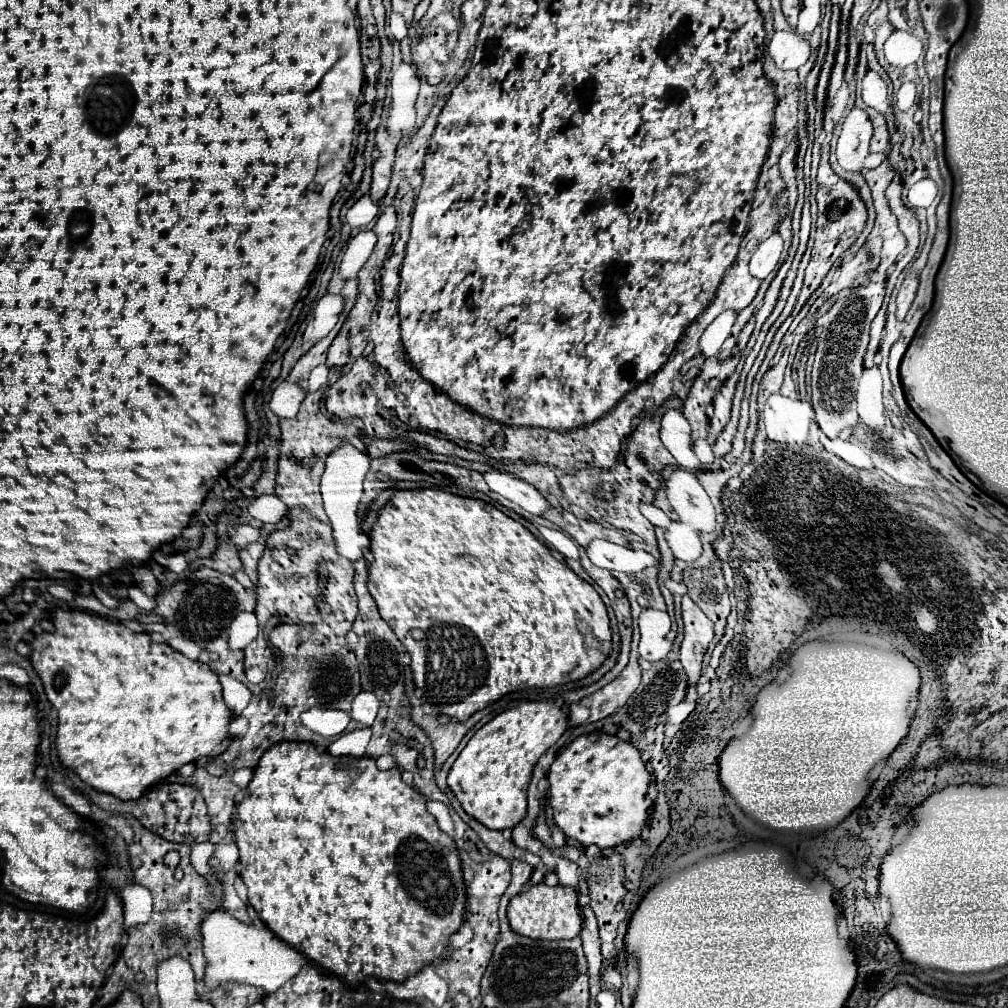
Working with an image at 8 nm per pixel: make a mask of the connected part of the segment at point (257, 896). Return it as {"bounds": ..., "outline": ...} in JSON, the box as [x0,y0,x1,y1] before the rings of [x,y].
{"bounds":[235,741,465,985],"outline":[[[281,741],[273,745],[255,767],[253,779],[247,787],[247,795],[235,809],[235,843],[239,847],[239,875],[249,889],[249,903],[257,911],[259,919],[285,943],[295,947],[313,963],[321,965],[329,973],[337,973],[349,985],[359,985],[367,977],[405,981],[415,975],[425,963],[435,963],[445,957],[449,937],[463,921],[465,895],[461,883],[461,861],[453,847],[453,839],[443,833],[435,817],[425,809],[425,797],[401,779],[397,767],[381,771],[373,757],[335,757],[327,751],[317,751],[303,741]]]}

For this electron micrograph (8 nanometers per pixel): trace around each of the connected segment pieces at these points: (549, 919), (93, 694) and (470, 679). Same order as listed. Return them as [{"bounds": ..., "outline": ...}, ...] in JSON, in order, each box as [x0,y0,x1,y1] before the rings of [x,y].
[{"bounds":[507,883,583,939],"outline":[[[545,883],[531,885],[527,891],[515,895],[509,901],[509,907],[507,907],[507,919],[509,919],[509,925],[515,933],[531,937],[531,939],[573,939],[573,937],[579,935],[581,925],[583,925],[581,911],[579,911],[579,905],[577,905],[577,891],[573,887],[565,887],[565,885],[549,887]]]},{"bounds":[29,607,233,799],"outline":[[[57,607],[53,611],[51,623],[55,627],[53,631],[43,631],[43,633],[35,635],[29,641],[29,647],[31,647],[29,661],[33,663],[33,669],[37,671],[37,675],[41,677],[41,681],[45,685],[45,695],[47,695],[49,703],[53,707],[57,707],[57,711],[59,711],[59,719],[57,719],[57,723],[59,723],[59,727],[57,727],[57,757],[65,767],[73,769],[81,777],[83,783],[91,785],[97,791],[117,795],[121,799],[133,799],[133,797],[139,797],[145,789],[149,789],[149,785],[155,785],[155,783],[167,779],[171,773],[179,771],[181,765],[193,763],[201,757],[221,755],[225,751],[225,745],[221,745],[221,741],[229,737],[229,723],[231,723],[233,711],[223,701],[221,683],[219,683],[219,677],[217,677],[215,671],[211,671],[211,669],[203,671],[197,661],[187,659],[185,655],[175,651],[169,643],[153,643],[147,633],[135,633],[129,627],[125,627],[121,623],[115,623],[115,621],[109,621],[109,619],[105,619],[101,615],[95,615],[95,613],[65,611],[65,609]]]},{"bounds":[369,489,611,721],"outline":[[[417,489],[417,491],[395,491],[389,505],[379,511],[379,517],[371,529],[371,553],[373,561],[369,563],[369,593],[375,599],[381,617],[395,631],[397,639],[403,643],[407,653],[411,655],[411,669],[415,685],[425,693],[425,703],[433,713],[449,715],[457,721],[465,721],[475,711],[487,707],[491,701],[497,701],[505,693],[519,691],[525,687],[555,687],[561,683],[569,683],[593,673],[611,653],[611,629],[607,609],[599,597],[599,593],[583,581],[575,571],[571,571],[563,561],[551,555],[549,547],[541,543],[527,527],[519,521],[507,517],[497,507],[471,497],[453,495],[441,489]]]}]

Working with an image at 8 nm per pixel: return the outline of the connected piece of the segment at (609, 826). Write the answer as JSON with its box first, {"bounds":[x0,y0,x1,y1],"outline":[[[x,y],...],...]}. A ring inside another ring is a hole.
{"bounds":[547,733,649,849],"outline":[[[607,733],[579,735],[557,755],[547,773],[553,821],[569,839],[579,841],[585,847],[597,845],[599,849],[605,849],[627,843],[639,837],[647,823],[649,801],[645,797],[649,777],[641,753],[633,743]]]}

